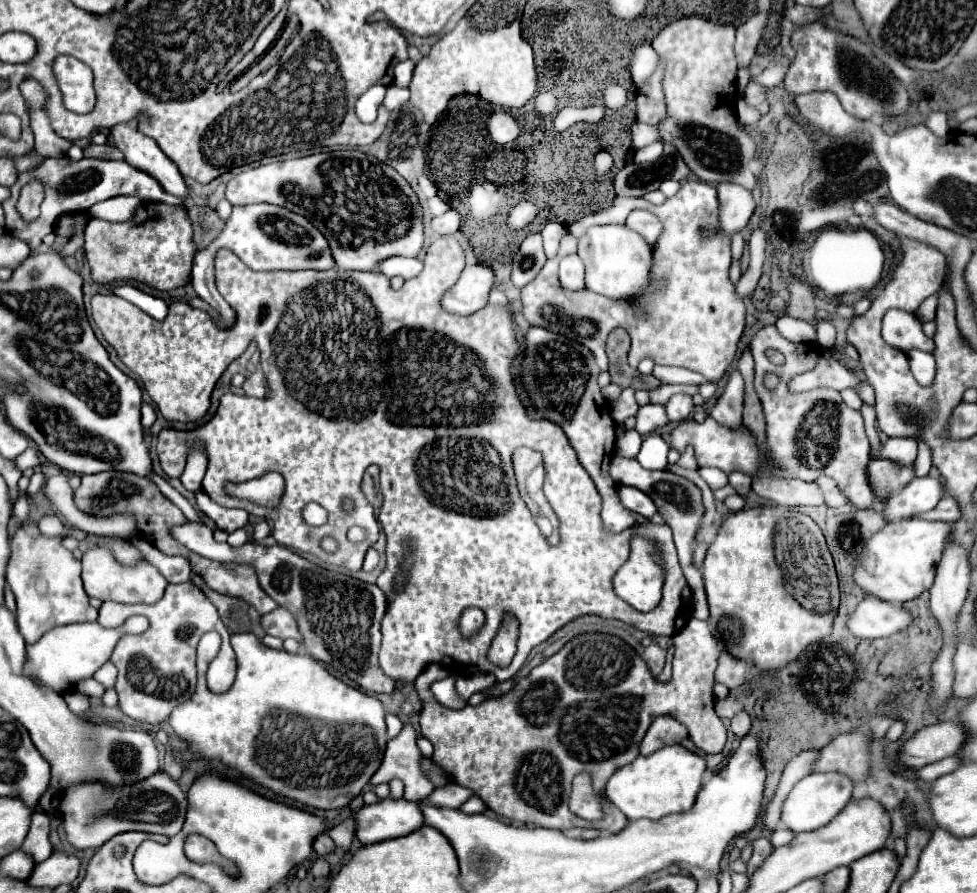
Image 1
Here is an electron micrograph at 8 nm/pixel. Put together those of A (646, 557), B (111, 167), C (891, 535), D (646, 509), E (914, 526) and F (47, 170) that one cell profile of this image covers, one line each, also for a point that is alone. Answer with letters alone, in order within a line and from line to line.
A
B F
C E
D

